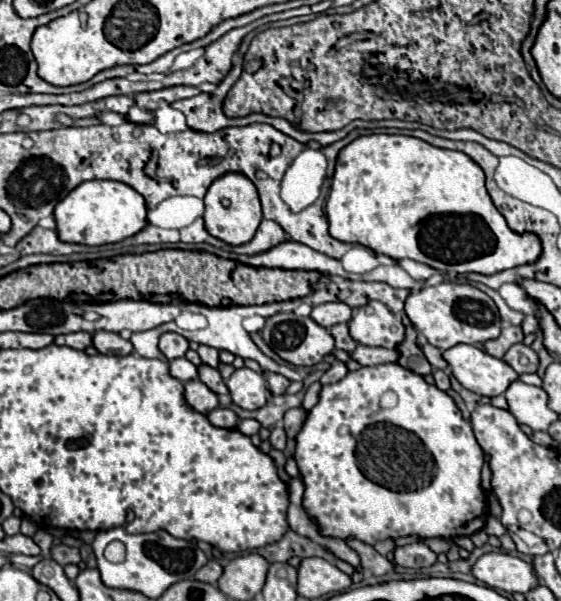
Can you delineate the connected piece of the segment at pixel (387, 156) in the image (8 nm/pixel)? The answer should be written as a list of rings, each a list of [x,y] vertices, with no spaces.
[[[369,134],[369,136],[361,136],[357,140],[353,140],[351,144],[347,144],[337,158],[337,168],[331,180],[331,192],[327,198],[327,206],[325,206],[325,214],[329,220],[329,234],[335,240],[341,242],[349,242],[349,244],[361,244],[365,248],[371,248],[375,254],[383,254],[389,256],[393,260],[415,260],[421,264],[427,264],[435,270],[439,270],[447,280],[455,280],[457,274],[469,274],[469,272],[477,272],[477,274],[497,274],[509,268],[517,268],[517,266],[525,266],[525,264],[533,264],[533,260],[537,260],[537,256],[541,256],[541,240],[537,240],[537,236],[533,236],[531,232],[513,232],[507,226],[505,216],[501,216],[501,212],[495,208],[495,204],[491,202],[491,196],[487,194],[485,188],[485,172],[481,172],[481,166],[475,164],[469,156],[465,156],[463,152],[453,152],[453,150],[443,150],[443,148],[435,148],[419,138],[413,136],[403,136],[403,134]]]

